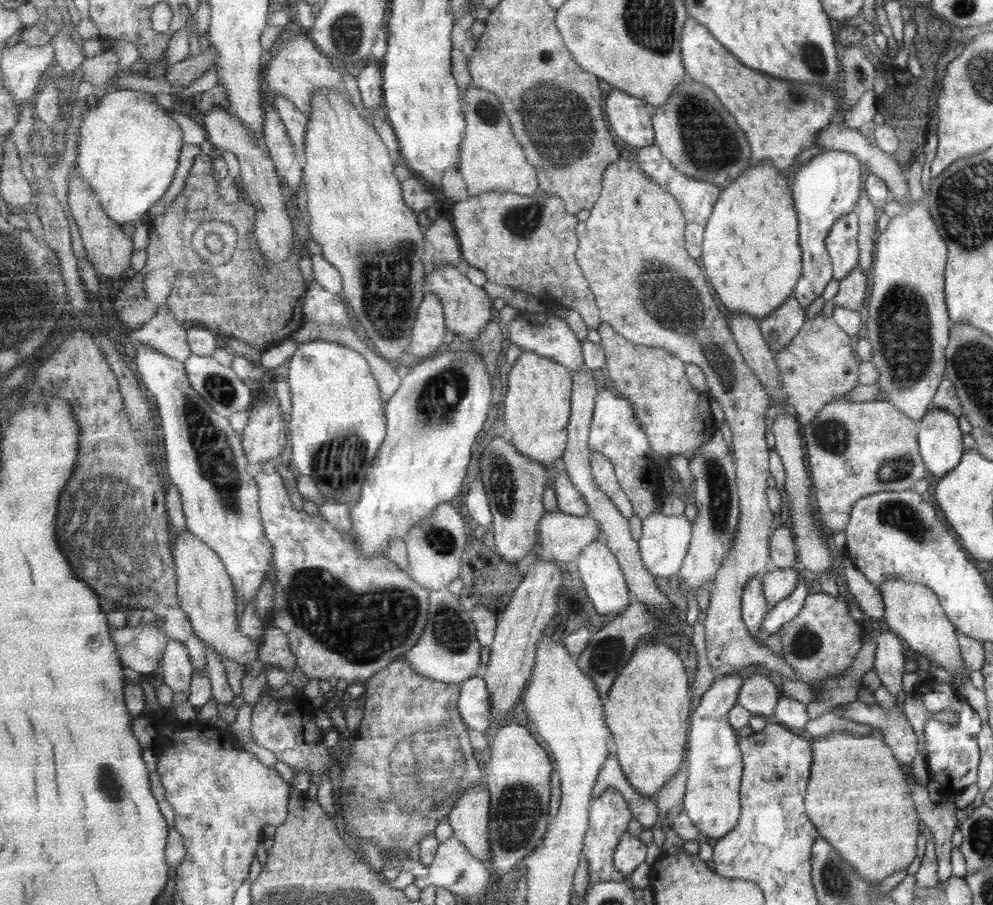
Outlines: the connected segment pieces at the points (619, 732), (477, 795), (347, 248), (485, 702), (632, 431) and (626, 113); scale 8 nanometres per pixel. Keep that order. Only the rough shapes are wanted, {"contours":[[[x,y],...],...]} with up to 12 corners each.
{"contours":[[[640,645],[604,703],[629,782],[657,797],[688,746],[677,652]],[[488,782],[470,786],[448,816],[454,836],[490,864]],[[336,87],[312,100],[309,235],[396,364],[427,243],[387,146]],[[483,677],[461,683],[458,707],[469,729],[495,724],[493,698]],[[599,388],[589,440],[643,521],[664,468],[632,403]],[[611,87],[606,113],[614,132],[637,148],[656,144],[645,99]]]}

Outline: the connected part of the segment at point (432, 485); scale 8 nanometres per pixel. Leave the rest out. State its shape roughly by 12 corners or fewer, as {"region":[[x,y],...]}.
{"region":[[472,347],[409,366],[351,509],[364,556],[460,495],[497,388]]}

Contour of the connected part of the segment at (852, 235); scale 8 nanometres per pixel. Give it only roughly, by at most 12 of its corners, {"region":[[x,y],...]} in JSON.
{"region":[[857,214],[837,218],[825,238],[833,280],[858,262]]}

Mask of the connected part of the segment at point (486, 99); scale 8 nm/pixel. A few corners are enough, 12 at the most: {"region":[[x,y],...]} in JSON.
{"region":[[493,91],[463,94],[469,196],[535,194],[536,166]]}

